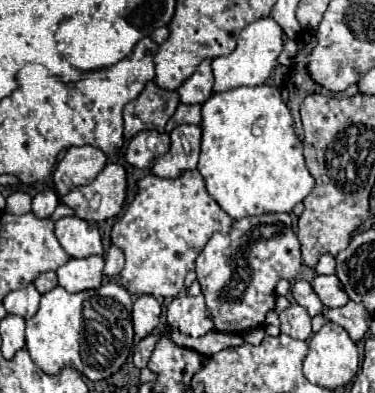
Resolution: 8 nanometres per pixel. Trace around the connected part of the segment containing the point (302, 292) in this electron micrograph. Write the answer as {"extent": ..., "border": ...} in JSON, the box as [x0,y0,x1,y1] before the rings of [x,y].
{"extent":[291,280,323,318],"border":[[[297,280],[297,282],[293,284],[293,288],[291,288],[291,294],[293,294],[295,302],[297,302],[299,306],[303,306],[303,308],[311,314],[311,318],[317,316],[317,314],[323,314],[323,304],[321,304],[319,296],[313,292],[313,288],[311,288],[309,282]]]}

